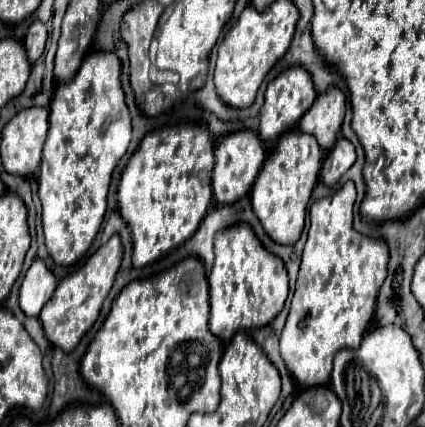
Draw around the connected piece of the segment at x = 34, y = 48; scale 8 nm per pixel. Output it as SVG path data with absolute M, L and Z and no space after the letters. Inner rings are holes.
M35 20L29 26L27 36L25 36L25 48L27 48L27 54L29 54L29 60L31 62L35 62L43 54L45 44L47 44L47 38L49 38L47 26L41 20Z

